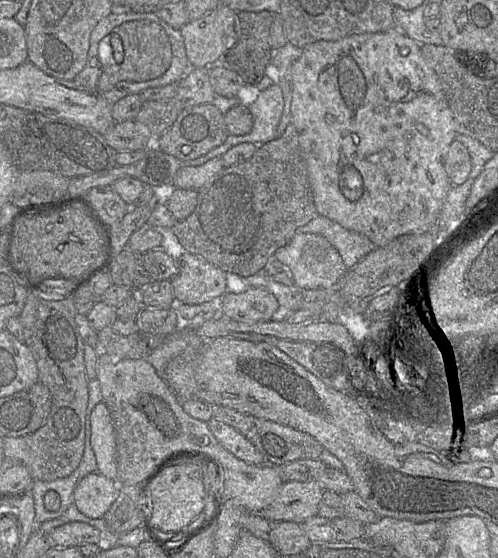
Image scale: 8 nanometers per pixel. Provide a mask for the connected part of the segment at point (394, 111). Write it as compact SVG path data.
M397 27L385 32L357 34L337 41L321 40L306 45L301 56L293 62L290 71L291 124L298 133L301 153L306 163L310 188L318 215L336 222L343 228L366 236L376 247L383 247L407 234L421 234L437 222L451 182L445 169L445 160L451 143L456 139L455 120L436 72L427 64L421 45Z

